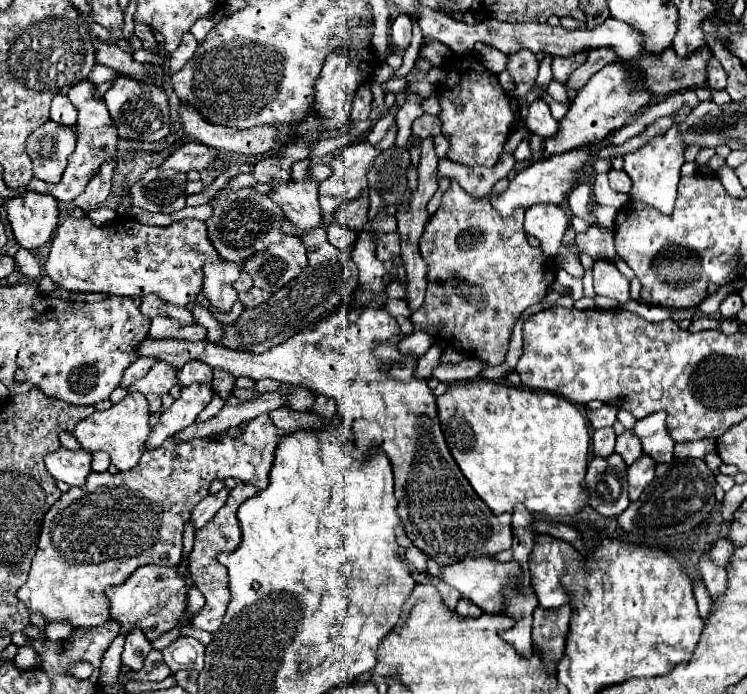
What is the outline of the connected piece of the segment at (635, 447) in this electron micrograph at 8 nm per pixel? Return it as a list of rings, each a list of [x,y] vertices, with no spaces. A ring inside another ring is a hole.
[[[625,429],[625,433],[617,437],[615,451],[625,459],[627,465],[635,463],[641,457],[641,453],[643,453],[641,441],[639,441],[639,437],[635,437],[635,433],[631,429]]]

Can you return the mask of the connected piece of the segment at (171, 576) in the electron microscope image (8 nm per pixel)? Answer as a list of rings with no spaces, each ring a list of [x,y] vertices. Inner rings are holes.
[[[143,565],[139,567],[125,583],[109,587],[105,593],[111,603],[111,613],[117,613],[117,619],[123,625],[137,625],[149,639],[159,637],[161,633],[169,631],[169,615],[173,615],[173,625],[185,611],[187,605],[187,581],[177,573],[173,567],[157,567],[157,565]]]

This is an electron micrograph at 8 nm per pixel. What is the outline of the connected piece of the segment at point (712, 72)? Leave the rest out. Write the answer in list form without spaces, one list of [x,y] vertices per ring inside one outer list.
[[[717,59],[709,61],[707,71],[709,71],[709,75],[707,75],[707,83],[709,83],[709,87],[711,87],[711,89],[719,89],[719,91],[725,89],[725,85],[727,85],[727,71],[719,65]]]

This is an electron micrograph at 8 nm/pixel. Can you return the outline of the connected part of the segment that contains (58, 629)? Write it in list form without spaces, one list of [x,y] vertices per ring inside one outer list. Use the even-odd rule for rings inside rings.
[[[54,621],[45,627],[45,633],[53,641],[65,640],[71,636],[73,627],[67,621]]]

